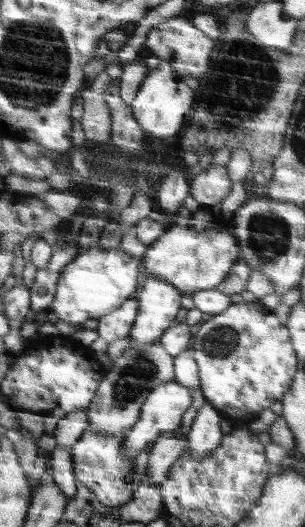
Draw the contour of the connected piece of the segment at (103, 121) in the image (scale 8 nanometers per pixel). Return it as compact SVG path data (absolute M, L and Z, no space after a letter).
M87 87L82 93L83 116L80 120L86 139L103 144L110 140L112 133L111 113L103 95Z

